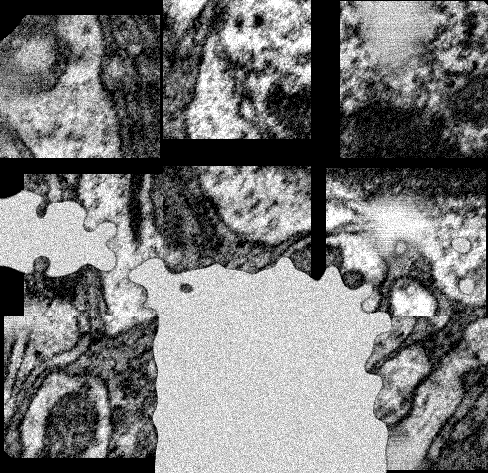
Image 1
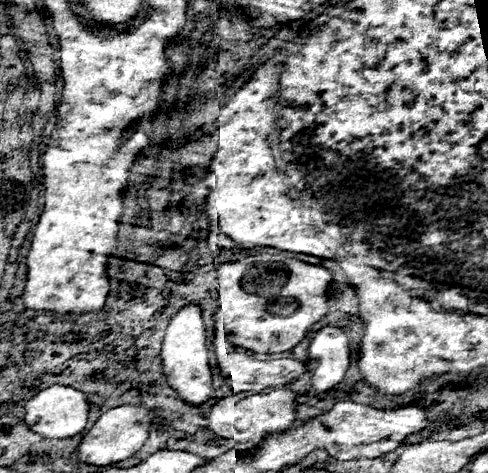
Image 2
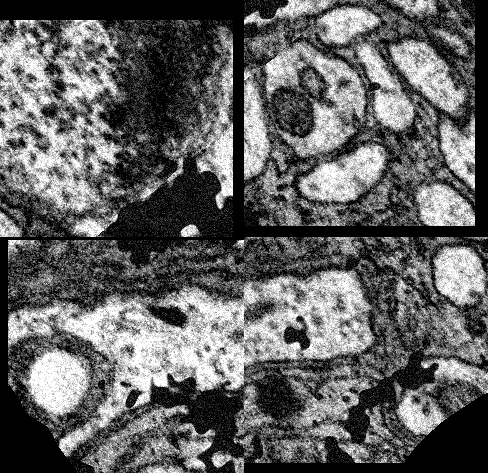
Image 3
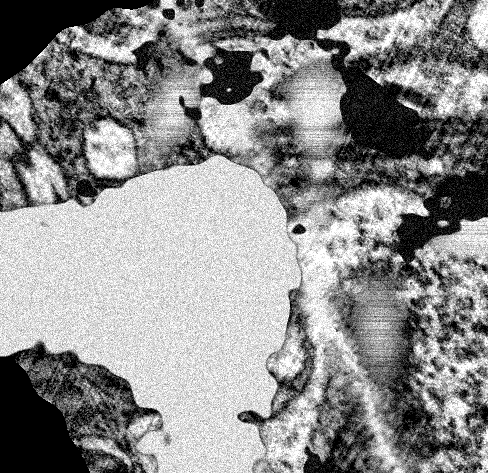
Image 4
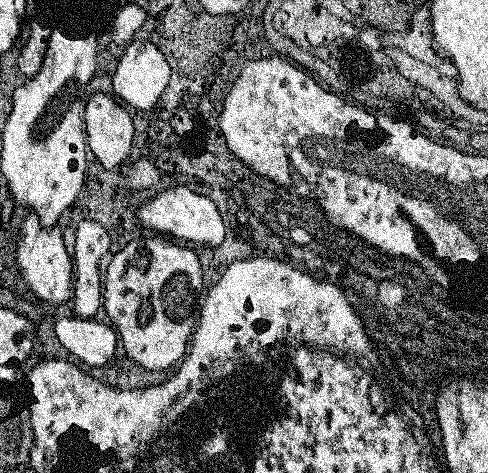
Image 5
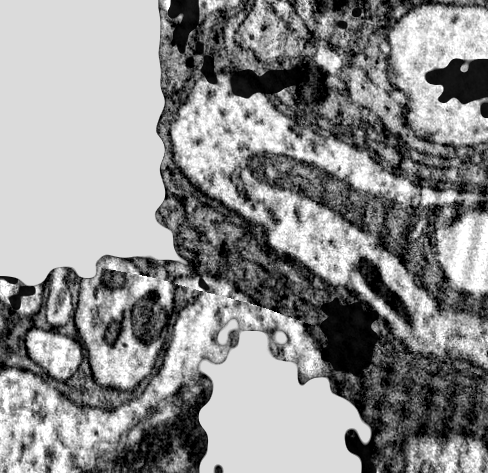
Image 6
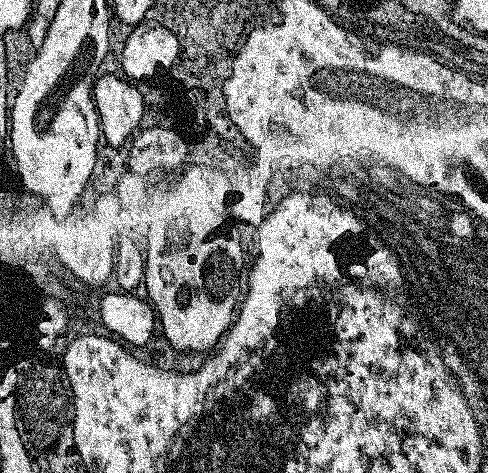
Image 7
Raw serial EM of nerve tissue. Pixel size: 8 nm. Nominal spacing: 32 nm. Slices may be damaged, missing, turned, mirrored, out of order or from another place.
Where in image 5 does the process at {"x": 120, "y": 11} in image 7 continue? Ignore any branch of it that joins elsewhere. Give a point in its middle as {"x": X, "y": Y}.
{"x": 130, "y": 21}

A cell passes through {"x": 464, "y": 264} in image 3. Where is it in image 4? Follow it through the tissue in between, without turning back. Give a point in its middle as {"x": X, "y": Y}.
{"x": 110, "y": 147}

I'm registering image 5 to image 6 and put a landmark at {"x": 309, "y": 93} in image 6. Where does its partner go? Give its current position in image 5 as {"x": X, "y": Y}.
{"x": 351, "y": 70}

